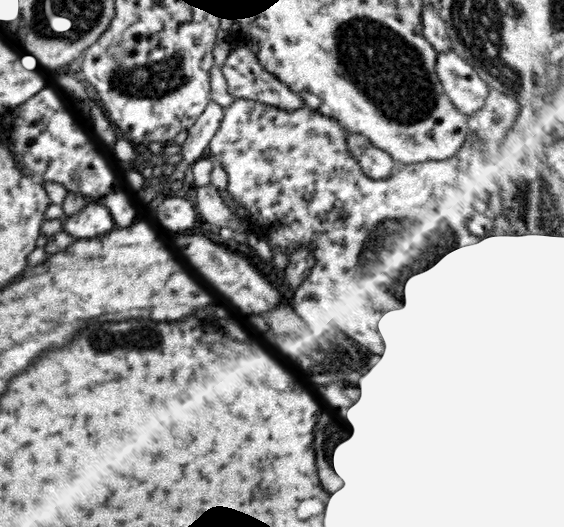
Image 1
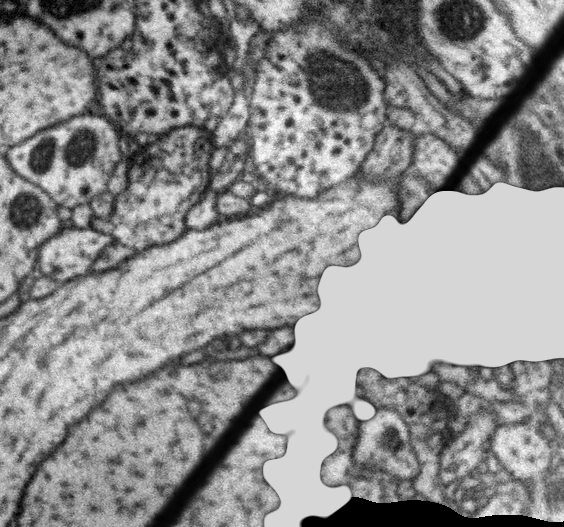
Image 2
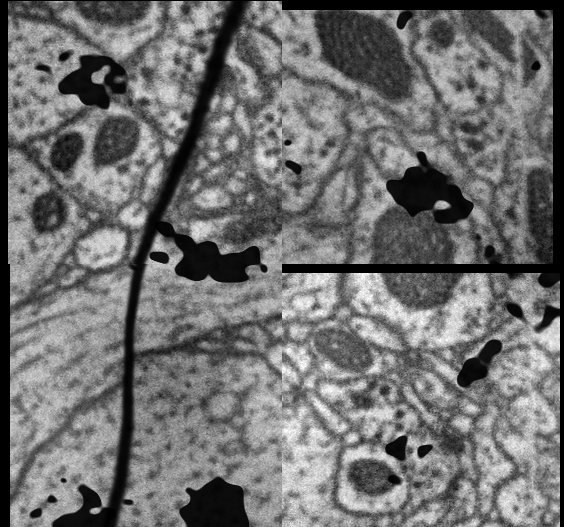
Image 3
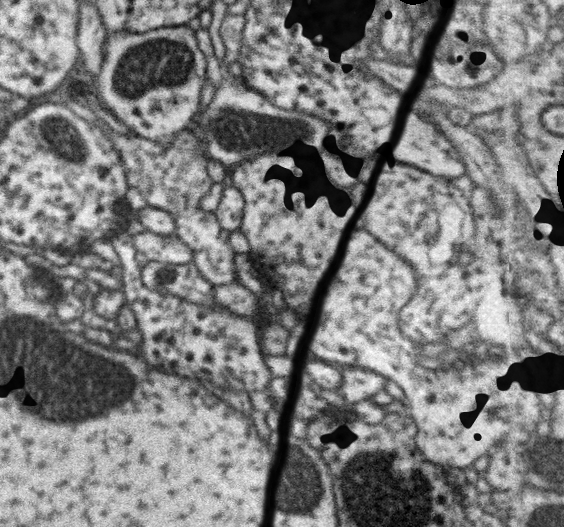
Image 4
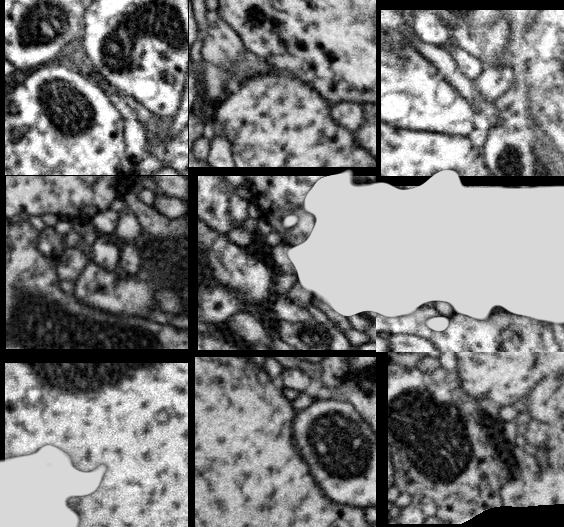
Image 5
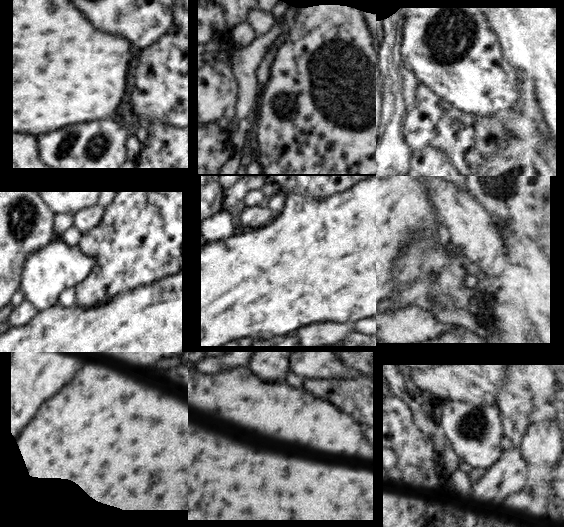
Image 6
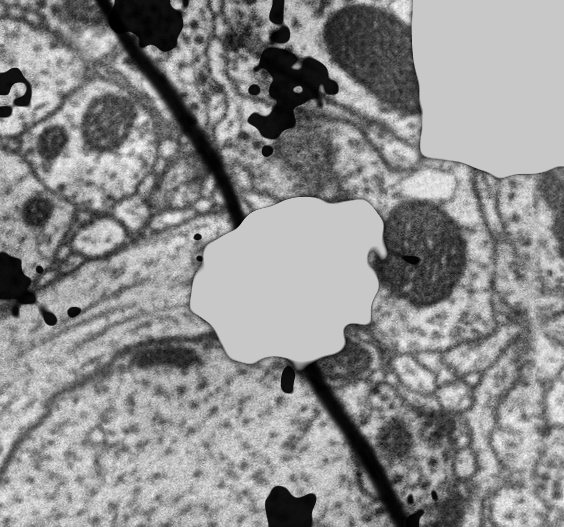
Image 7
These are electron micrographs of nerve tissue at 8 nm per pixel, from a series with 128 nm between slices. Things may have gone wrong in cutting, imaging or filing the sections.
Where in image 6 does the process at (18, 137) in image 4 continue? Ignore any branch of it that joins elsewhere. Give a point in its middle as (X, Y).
(86, 155)

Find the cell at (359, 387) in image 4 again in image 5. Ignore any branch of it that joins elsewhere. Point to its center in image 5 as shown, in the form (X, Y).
(409, 348)

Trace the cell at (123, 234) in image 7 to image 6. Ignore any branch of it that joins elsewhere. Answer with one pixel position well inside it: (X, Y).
(50, 270)

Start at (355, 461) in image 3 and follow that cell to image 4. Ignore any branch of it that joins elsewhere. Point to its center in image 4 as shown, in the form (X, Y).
(291, 483)

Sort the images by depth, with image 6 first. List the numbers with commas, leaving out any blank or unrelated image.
6, 2, 3, 7, 1, 5, 4

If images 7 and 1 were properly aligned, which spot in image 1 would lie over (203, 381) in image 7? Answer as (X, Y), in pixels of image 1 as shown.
(174, 372)

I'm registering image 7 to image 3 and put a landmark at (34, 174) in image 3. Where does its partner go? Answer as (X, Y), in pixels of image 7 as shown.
(24, 163)

